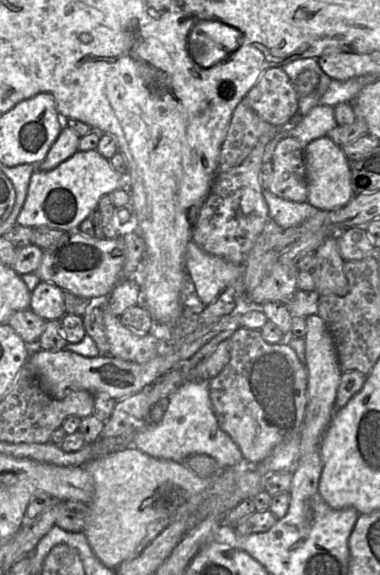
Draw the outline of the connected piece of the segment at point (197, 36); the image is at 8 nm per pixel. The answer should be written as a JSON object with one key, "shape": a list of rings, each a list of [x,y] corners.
{"shape":[[[218,20],[197,22],[188,34],[188,52],[202,68],[225,61],[240,46],[242,33]]]}

